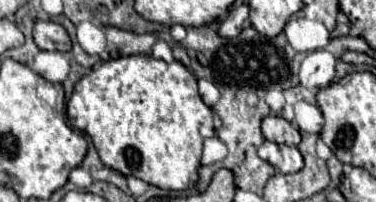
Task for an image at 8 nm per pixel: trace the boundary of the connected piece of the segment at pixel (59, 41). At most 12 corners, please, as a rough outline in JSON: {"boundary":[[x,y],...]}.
{"boundary":[[38,20],[34,42],[40,50],[66,52],[70,36],[56,22]]}

